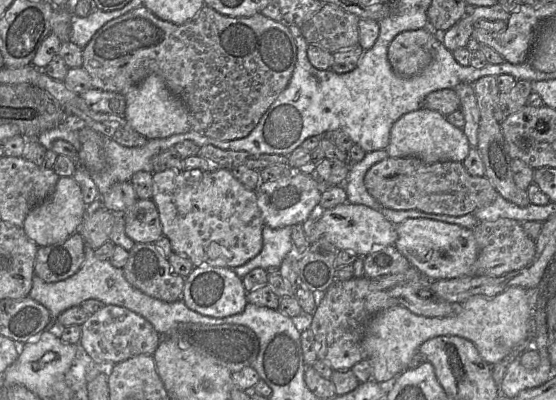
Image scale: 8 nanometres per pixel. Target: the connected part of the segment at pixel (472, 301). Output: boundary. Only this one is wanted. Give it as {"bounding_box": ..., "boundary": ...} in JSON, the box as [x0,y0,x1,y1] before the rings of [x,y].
{"bounding_box":[362,287,539,383],"boundary":[[[512,287],[493,297],[474,296],[458,306],[458,313],[448,317],[426,317],[416,315],[407,308],[396,305],[375,315],[369,322],[362,339],[362,350],[372,366],[372,379],[378,383],[386,382],[410,368],[410,362],[419,352],[421,344],[438,336],[458,336],[472,342],[481,358],[489,365],[508,356],[513,349],[528,339],[531,309],[539,295],[539,287],[524,289]]]}

